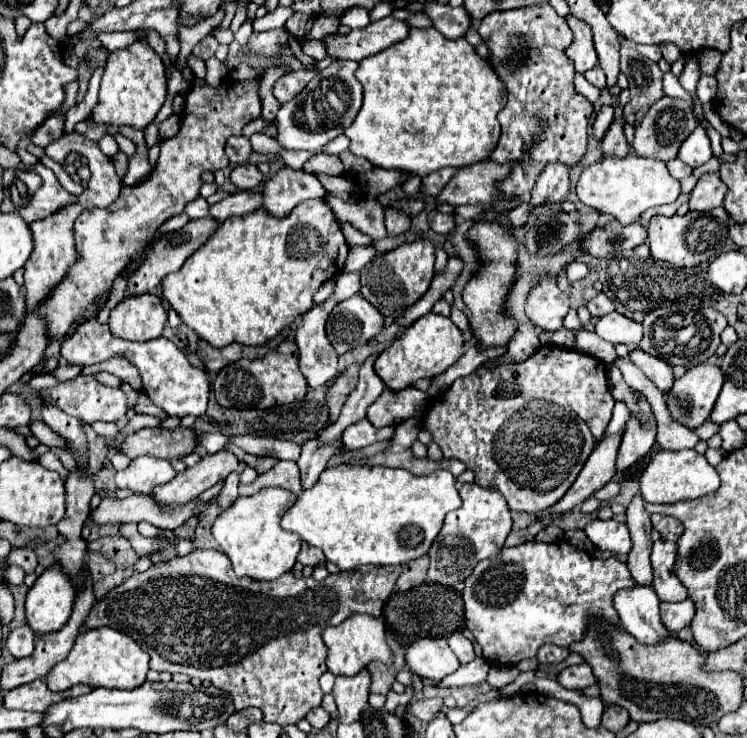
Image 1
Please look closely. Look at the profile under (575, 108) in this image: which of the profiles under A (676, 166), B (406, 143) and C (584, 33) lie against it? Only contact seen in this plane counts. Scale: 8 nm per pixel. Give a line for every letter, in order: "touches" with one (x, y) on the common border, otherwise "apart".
A: apart
B: touches (503, 106)
C: touches (569, 44)

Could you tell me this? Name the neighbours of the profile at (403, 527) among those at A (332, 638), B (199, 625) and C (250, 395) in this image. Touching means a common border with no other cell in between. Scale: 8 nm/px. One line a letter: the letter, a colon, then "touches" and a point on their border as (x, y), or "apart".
A: apart
B: touches (373, 565)
C: apart

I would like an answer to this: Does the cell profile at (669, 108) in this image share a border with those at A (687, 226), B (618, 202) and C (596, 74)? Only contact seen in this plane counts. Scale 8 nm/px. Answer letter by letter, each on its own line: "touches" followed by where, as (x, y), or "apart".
A: apart
B: touches (647, 156)
C: apart

